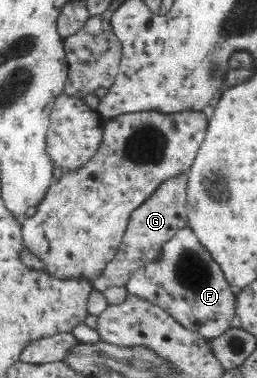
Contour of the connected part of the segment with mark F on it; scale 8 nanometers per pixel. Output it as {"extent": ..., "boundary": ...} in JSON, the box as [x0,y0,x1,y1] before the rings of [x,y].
{"extent":[124,226,236,339],"boundary":[[[188,226],[163,243],[157,259],[133,270],[124,286],[129,295],[161,307],[187,330],[205,338],[212,339],[229,330],[235,318],[236,290],[223,278],[219,265]]]}

